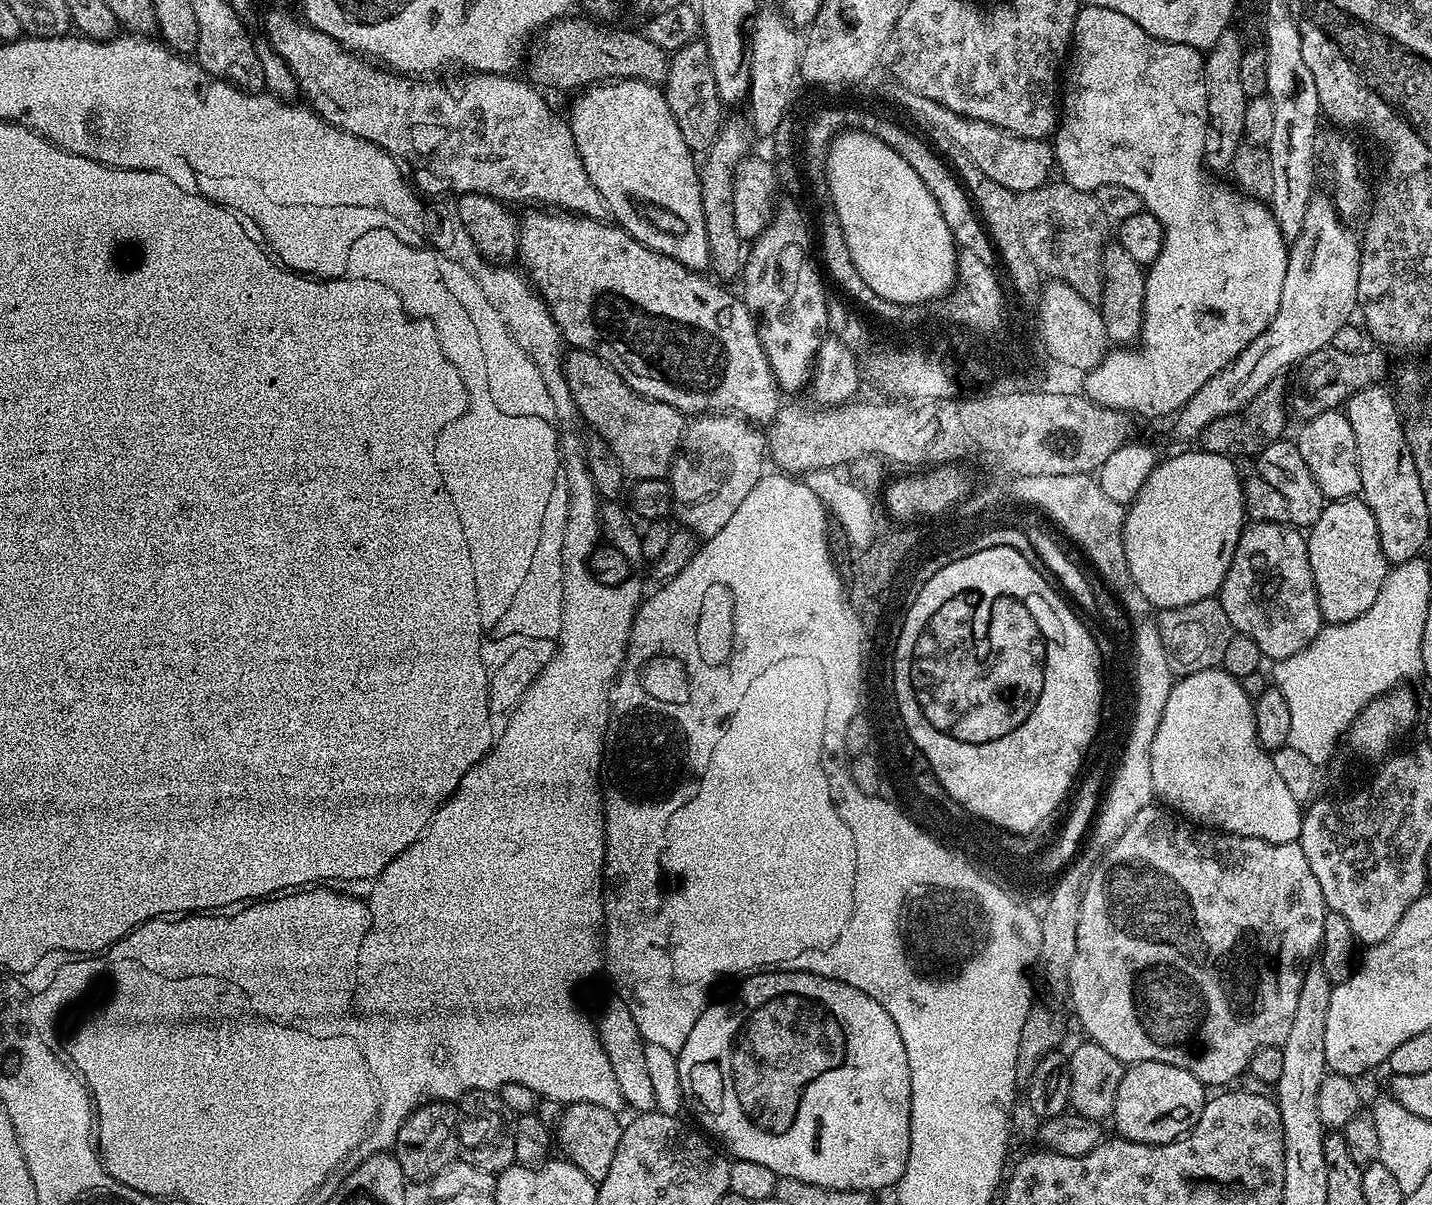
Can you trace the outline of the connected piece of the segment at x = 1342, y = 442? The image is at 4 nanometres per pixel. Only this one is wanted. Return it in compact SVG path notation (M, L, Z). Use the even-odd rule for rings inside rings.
M1343 411L1323 412L1303 425L1304 428L1294 443L1298 446L1298 454L1310 466L1310 474L1314 474L1314 482L1318 482L1318 490L1322 490L1325 501L1350 500L1361 495L1360 463L1358 462L1358 446L1354 438L1354 430L1350 430L1350 422Z

